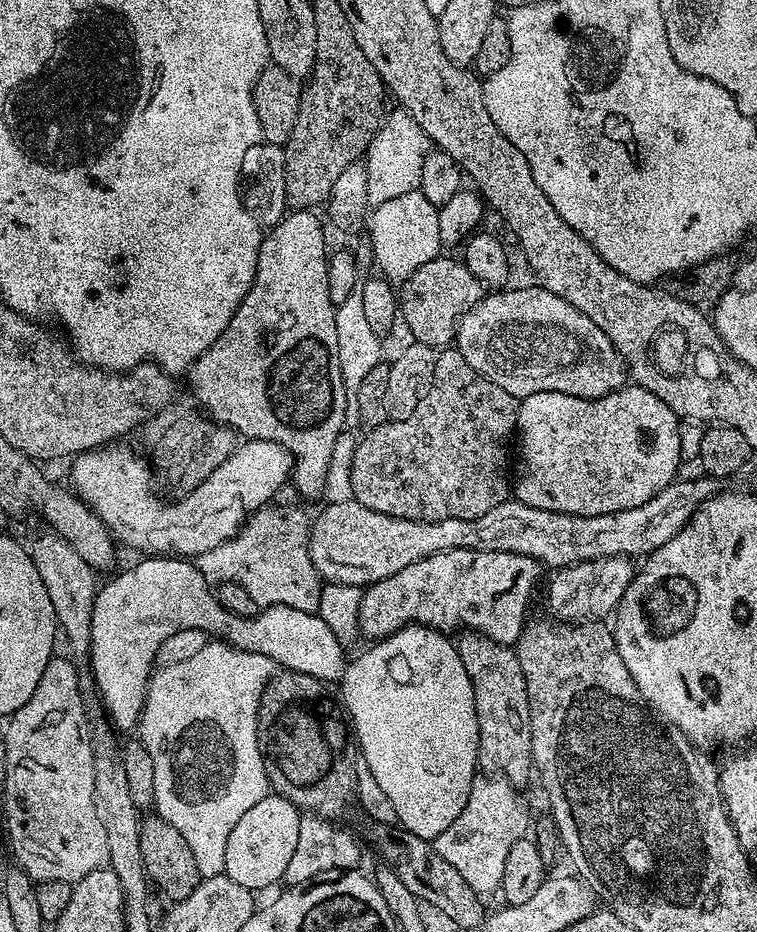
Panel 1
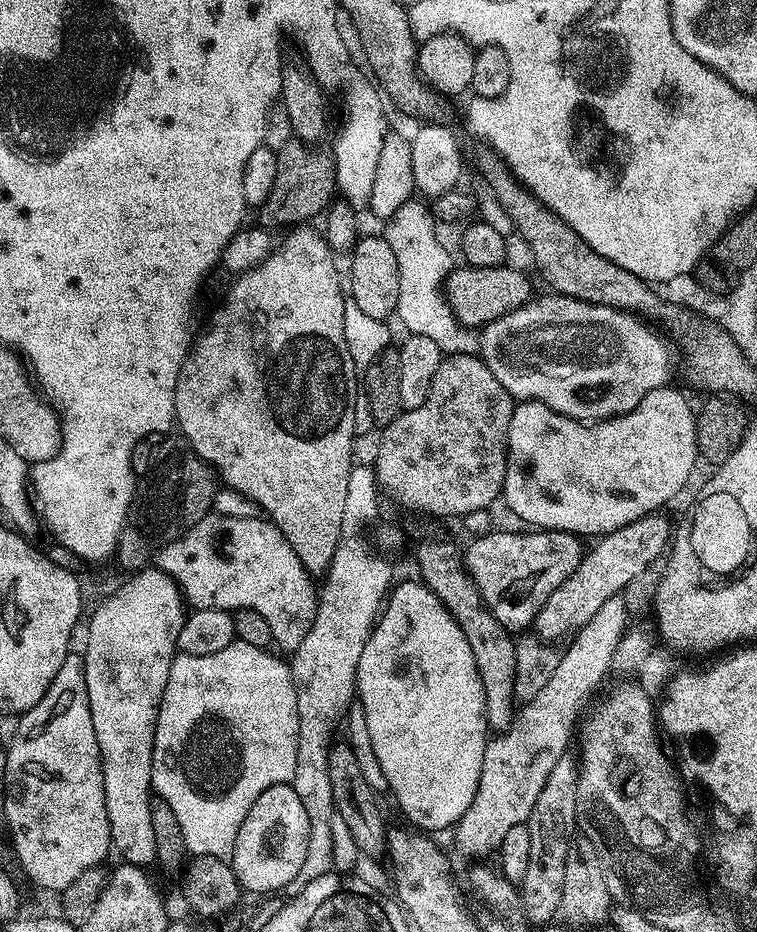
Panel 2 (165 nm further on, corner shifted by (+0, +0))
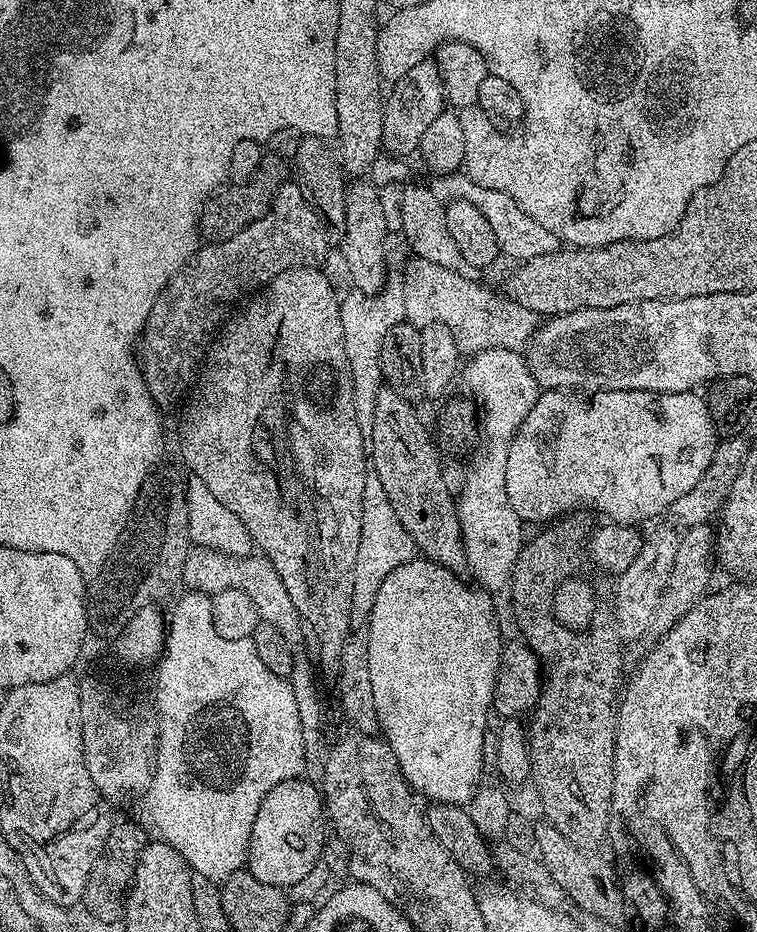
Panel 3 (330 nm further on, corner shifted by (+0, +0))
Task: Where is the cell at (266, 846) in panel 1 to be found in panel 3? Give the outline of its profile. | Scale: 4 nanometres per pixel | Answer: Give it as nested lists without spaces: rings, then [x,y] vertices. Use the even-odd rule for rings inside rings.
[[[307,778],[279,780],[266,794],[266,798],[262,798],[262,806],[258,806],[258,818],[254,818],[254,830],[248,843],[246,871],[254,874],[258,882],[266,882],[266,886],[290,890],[298,882],[302,882],[302,878],[306,878],[306,874],[310,874],[310,870],[314,870],[316,864],[321,863],[324,828],[326,832],[326,809],[321,789],[311,784]]]

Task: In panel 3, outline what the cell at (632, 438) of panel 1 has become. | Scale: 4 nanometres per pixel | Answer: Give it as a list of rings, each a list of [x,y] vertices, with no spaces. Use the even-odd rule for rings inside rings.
[[[544,390],[541,391],[539,398],[534,402],[534,407],[530,409],[530,414],[526,414],[526,422],[522,422],[522,426],[518,426],[518,430],[514,434],[512,439],[512,445],[508,451],[508,457],[506,458],[506,498],[510,498],[510,506],[514,506],[514,510],[520,516],[521,521],[529,522],[533,520],[534,523],[543,525],[545,522],[556,522],[564,516],[567,512],[580,512],[585,508],[588,512],[601,512],[604,515],[605,521],[613,524],[630,524],[633,526],[640,526],[643,520],[652,520],[655,516],[660,516],[663,512],[667,513],[675,504],[678,498],[682,498],[682,494],[687,494],[689,490],[694,490],[694,486],[698,486],[698,482],[702,478],[702,474],[706,474],[706,470],[710,466],[710,462],[714,458],[716,453],[716,446],[718,443],[718,433],[714,422],[710,418],[710,410],[708,409],[707,399],[699,391],[693,390],[690,392],[635,392],[634,390],[622,390],[621,392],[597,392],[595,395],[588,398],[577,398],[575,395],[569,394],[564,390]]]

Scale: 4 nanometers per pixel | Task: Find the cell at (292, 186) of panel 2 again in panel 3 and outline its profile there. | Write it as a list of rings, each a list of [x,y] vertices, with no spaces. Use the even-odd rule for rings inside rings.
[[[265,154],[256,173],[244,184],[229,183],[221,187],[211,200],[207,200],[200,215],[200,234],[205,241],[221,244],[238,234],[250,222],[262,218],[272,206],[272,200],[284,184],[289,183],[290,168],[286,160]],[[288,166],[288,168],[287,168]]]

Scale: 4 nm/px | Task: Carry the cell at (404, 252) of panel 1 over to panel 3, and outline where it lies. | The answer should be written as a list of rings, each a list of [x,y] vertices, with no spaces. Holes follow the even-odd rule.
[[[410,259],[402,271],[406,310],[404,319],[416,328],[441,324],[454,334],[454,342],[465,357],[477,356],[491,348],[520,350],[527,345],[542,320],[518,302],[495,296],[479,279],[470,280],[463,272],[455,272],[434,262]]]

